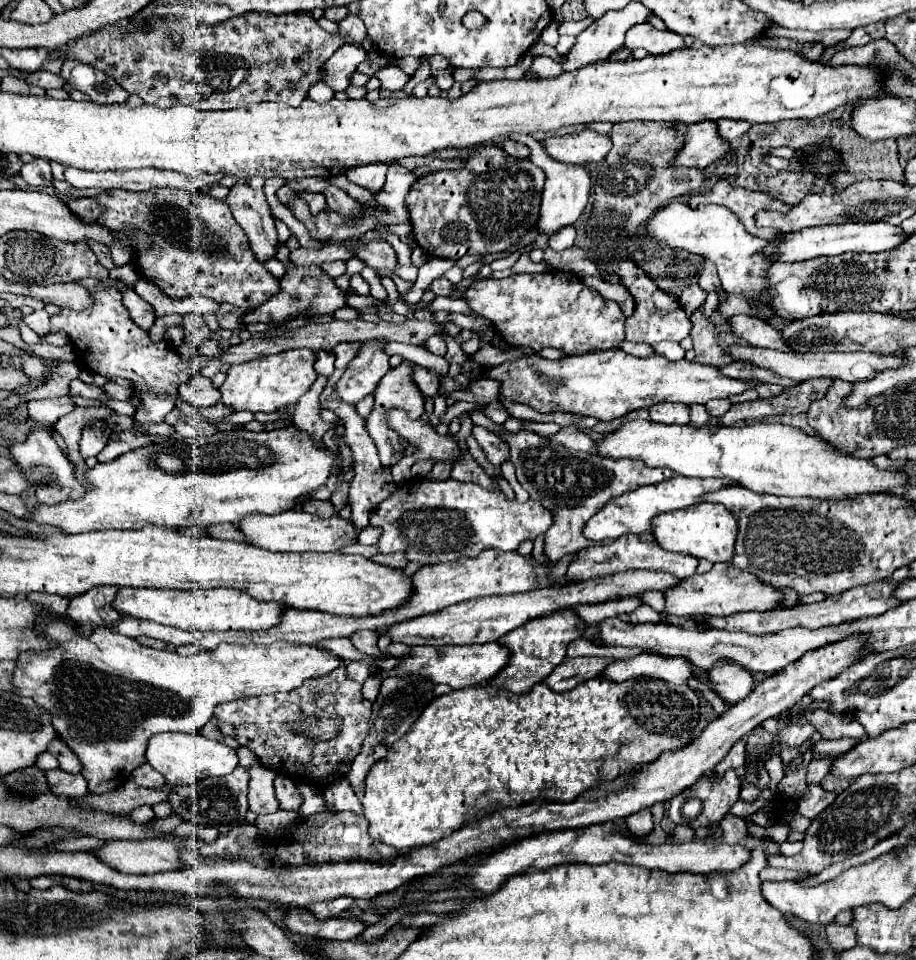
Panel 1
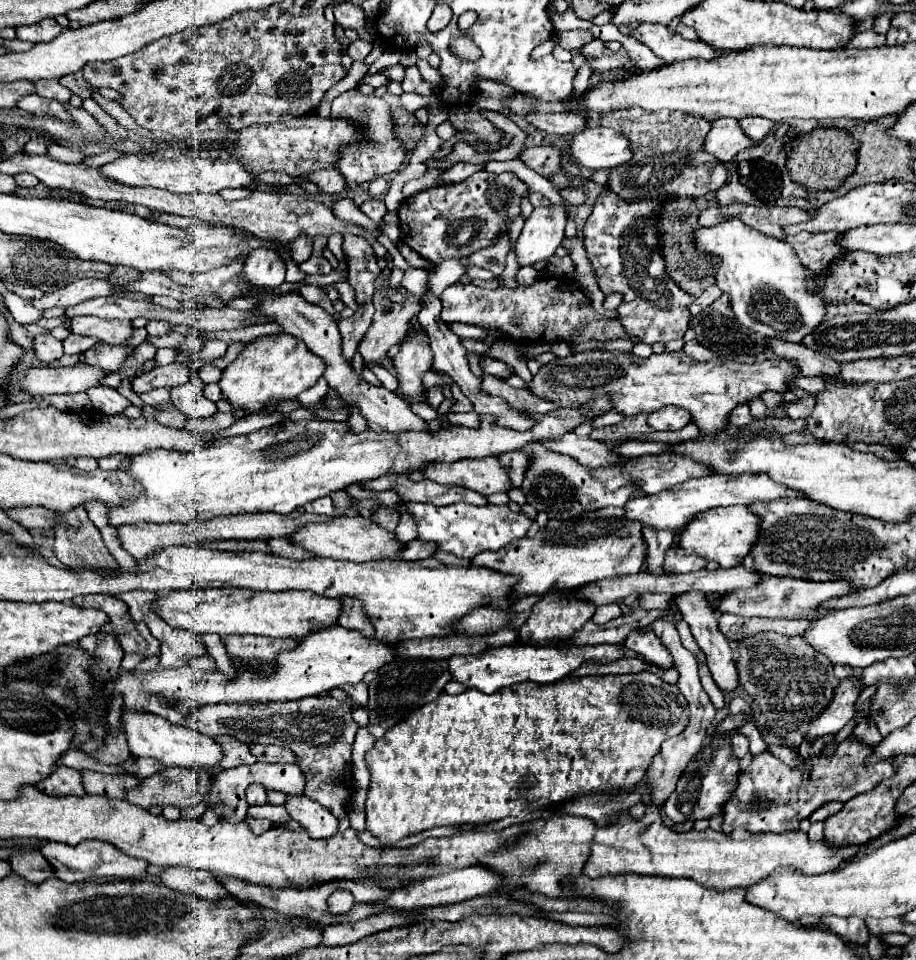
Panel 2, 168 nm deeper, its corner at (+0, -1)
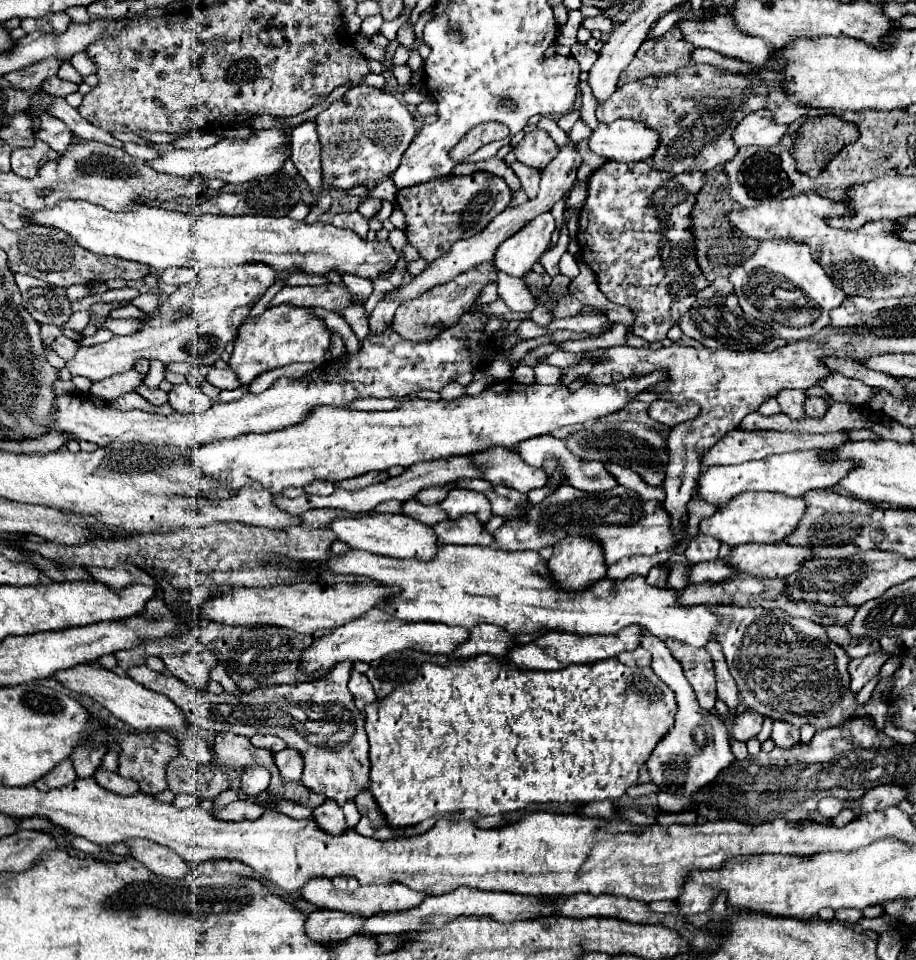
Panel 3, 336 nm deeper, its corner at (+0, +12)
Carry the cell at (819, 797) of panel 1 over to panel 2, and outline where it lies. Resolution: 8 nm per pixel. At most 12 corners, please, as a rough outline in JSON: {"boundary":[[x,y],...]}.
{"boundary":[[826,803],[810,815],[810,821],[826,821],[842,803]]}

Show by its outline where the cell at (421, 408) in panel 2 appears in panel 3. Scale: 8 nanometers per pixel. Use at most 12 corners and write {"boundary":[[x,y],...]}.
{"boundary":[[364,306],[340,310],[346,322],[350,322],[356,338],[364,342],[368,338],[368,318]]}

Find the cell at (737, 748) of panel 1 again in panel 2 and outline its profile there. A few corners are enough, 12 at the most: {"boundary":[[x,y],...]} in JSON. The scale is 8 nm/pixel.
{"boundary":[[732,737],[734,755],[738,759],[748,753],[748,737]]}

